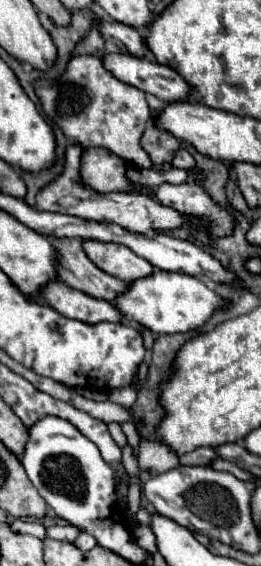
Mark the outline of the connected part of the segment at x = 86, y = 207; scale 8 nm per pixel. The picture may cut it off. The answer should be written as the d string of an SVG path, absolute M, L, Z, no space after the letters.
M69 145L67 149L67 159L65 159L65 171L57 181L53 181L49 187L37 193L37 209L39 211L55 211L55 213L65 213L65 215L75 215L81 219L91 219L99 223L117 223L127 231L133 233L149 233L149 231L167 231L181 227L187 217L177 213L171 207L161 205L159 201L153 201L147 195L141 193L97 193L89 187L83 185L81 173L79 173L79 155L81 147L79 145Z

